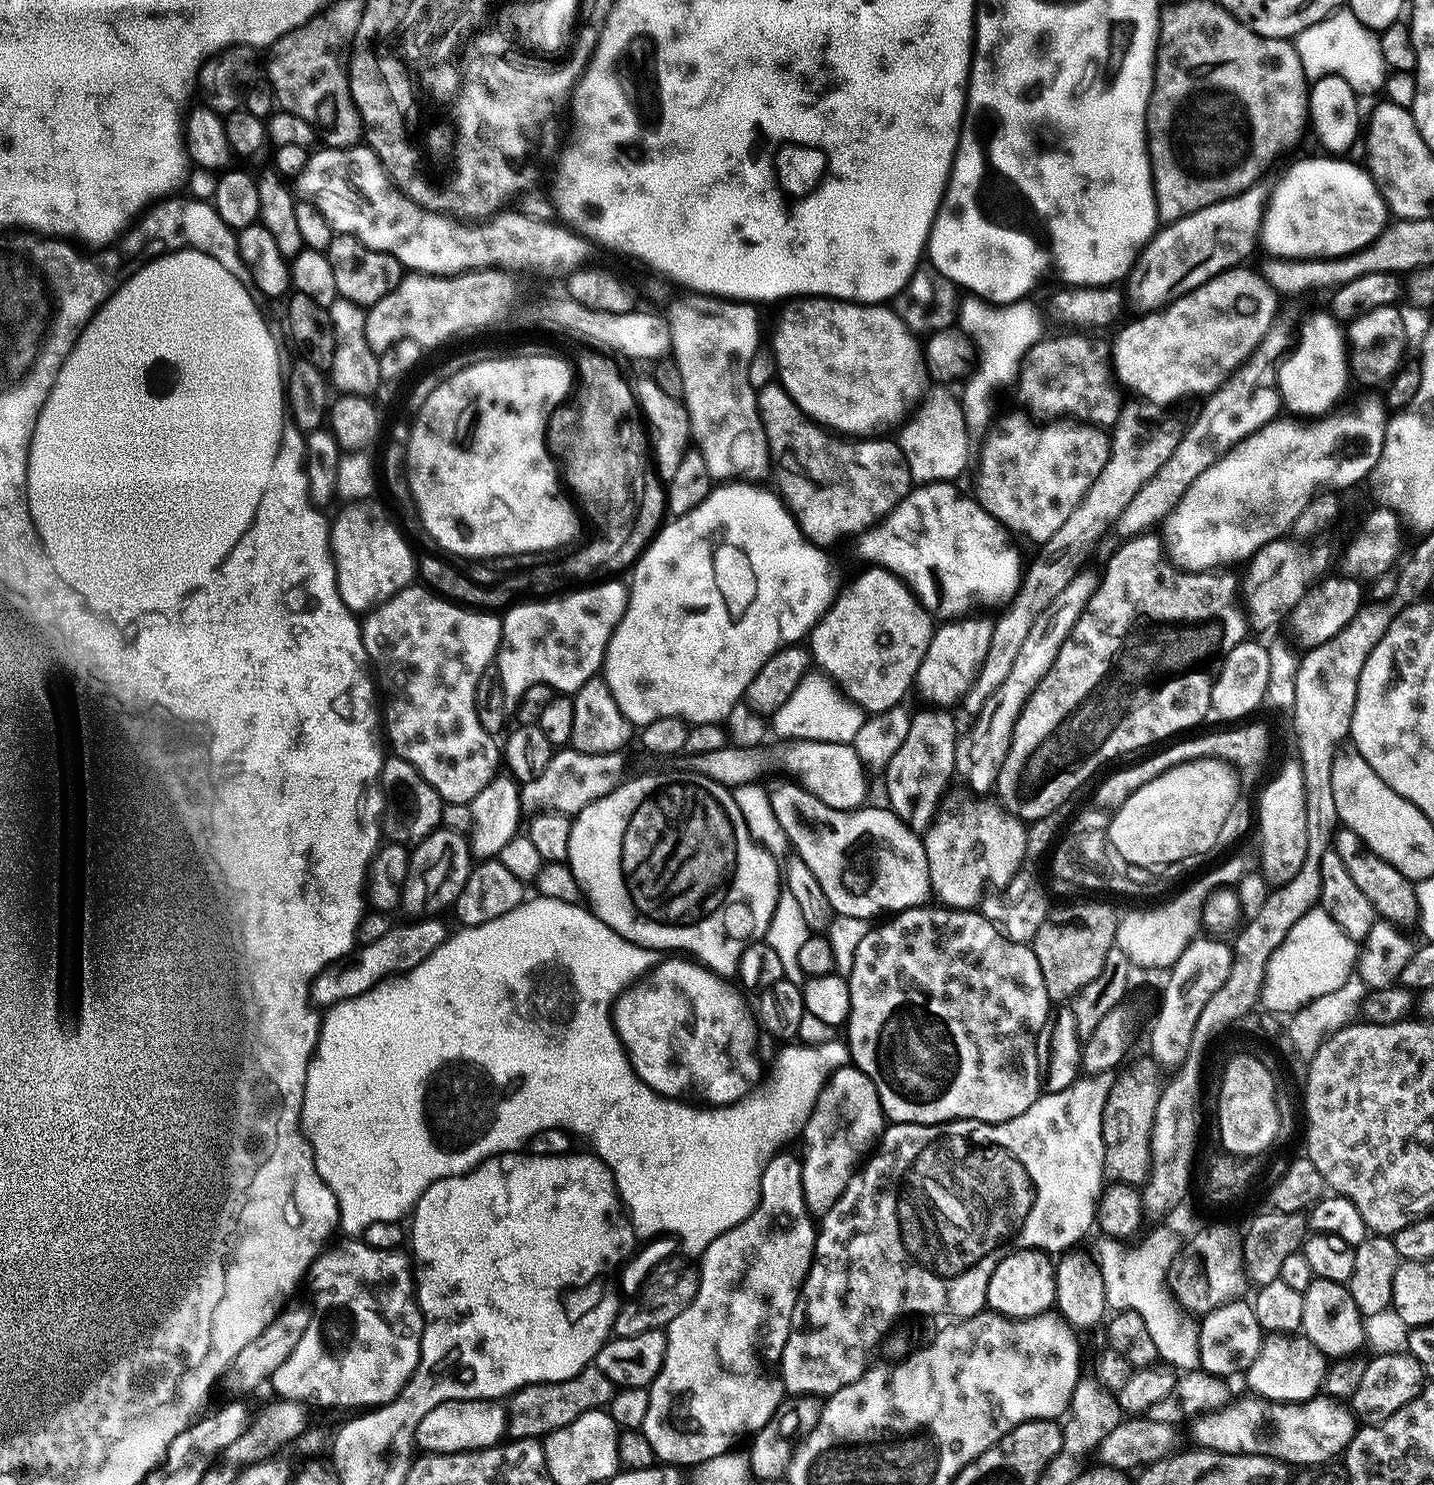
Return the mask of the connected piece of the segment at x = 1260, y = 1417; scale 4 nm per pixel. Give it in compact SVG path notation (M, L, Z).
M1247 1394L1241 1400L1233 1399L1223 1408L1216 1408L1212 1412L1205 1412L1195 1417L1196 1425L1192 1428L1192 1436L1197 1445L1209 1448L1215 1452L1229 1452L1230 1454L1250 1454L1251 1456L1269 1456L1280 1460L1285 1466L1311 1466L1335 1461L1347 1449L1352 1435L1358 1427L1357 1417L1347 1403L1339 1404L1325 1394L1317 1394L1310 1400L1299 1402L1281 1402L1266 1400L1255 1394Z

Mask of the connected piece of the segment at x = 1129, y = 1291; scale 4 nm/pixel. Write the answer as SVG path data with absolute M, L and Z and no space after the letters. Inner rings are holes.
M1167 1225L1154 1229L1135 1249L1124 1246L1123 1241L1115 1237L1103 1237L1094 1247L1094 1255L1102 1274L1104 1288L1107 1290L1107 1305L1113 1311L1122 1309L1134 1310L1146 1323L1150 1338L1160 1332L1176 1332L1176 1316L1184 1311L1183 1305L1177 1300L1175 1293L1164 1296L1171 1290L1170 1275L1182 1248L1182 1240Z

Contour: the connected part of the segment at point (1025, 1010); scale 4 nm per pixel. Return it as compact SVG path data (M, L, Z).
M932 907L906 908L897 912L885 919L888 920L885 924L880 924L877 928L876 925L869 927L866 938L858 942L858 950L854 950L854 966L846 973L850 990L846 1043L851 1063L861 1068L870 1082L874 1082L874 1090L878 1090L884 1115L894 1124L947 1124L954 1120L981 1120L987 1124L997 1124L1018 1118L1022 1110L1030 1110L1030 1106L1034 1106L1034 1102L1042 1095L1036 1043L1038 1034L1050 1015L1050 1001L1046 994L1046 982L1042 978L1042 966L1038 966L1038 958L1031 946L1005 936L1000 925L988 919L983 911Z

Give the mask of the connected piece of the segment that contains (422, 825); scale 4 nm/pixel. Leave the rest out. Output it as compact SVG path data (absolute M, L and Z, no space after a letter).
M392 754L380 771L380 790L384 793L384 812L380 816L380 831L385 841L405 846L422 843L430 833L441 827L442 801L436 791L418 774L410 762Z

